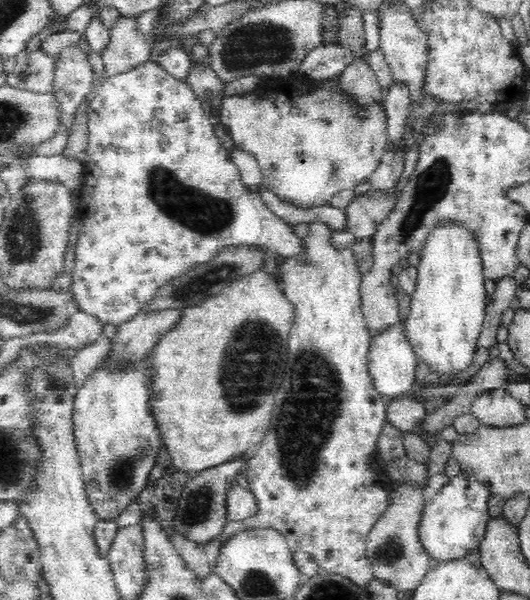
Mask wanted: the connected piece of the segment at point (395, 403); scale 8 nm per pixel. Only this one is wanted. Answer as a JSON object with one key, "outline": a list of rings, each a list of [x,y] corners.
{"outline":[[[401,396],[388,402],[386,419],[405,433],[421,426],[429,410],[430,406],[426,403],[411,396]]]}

